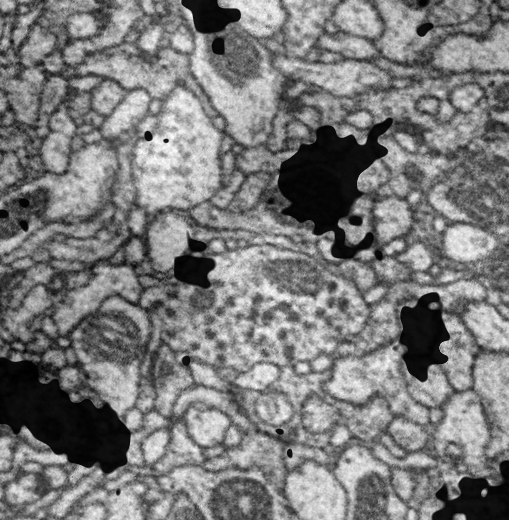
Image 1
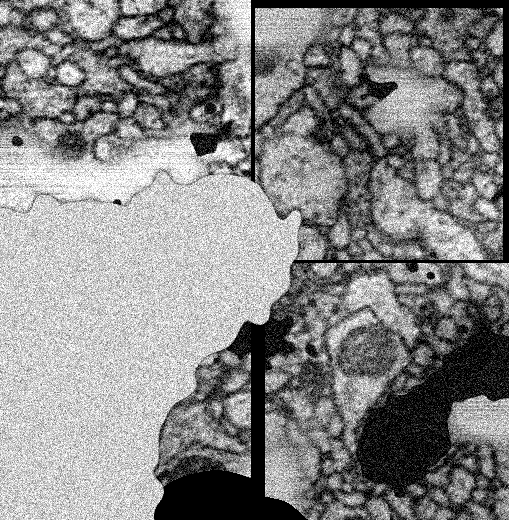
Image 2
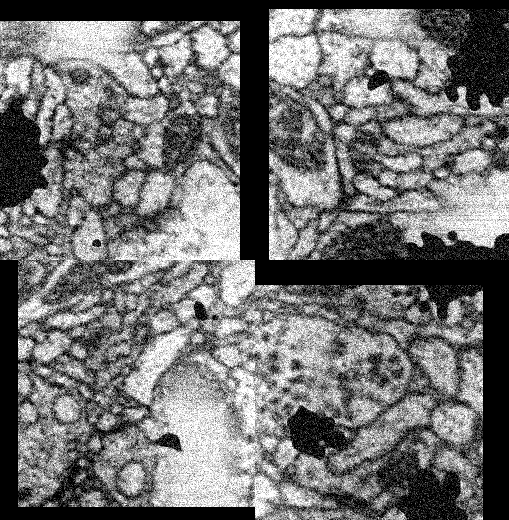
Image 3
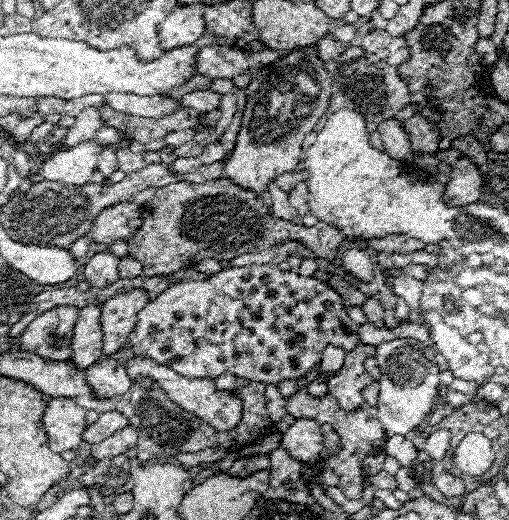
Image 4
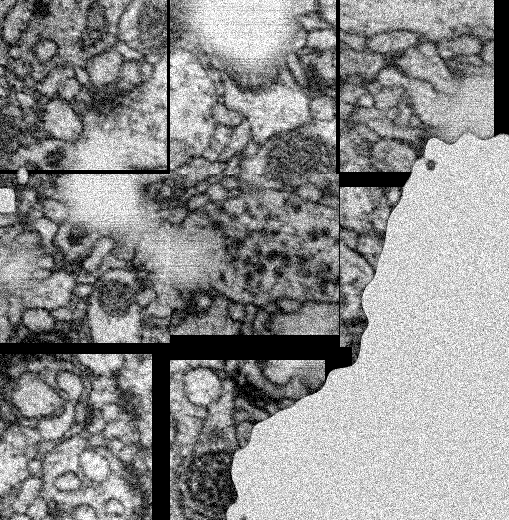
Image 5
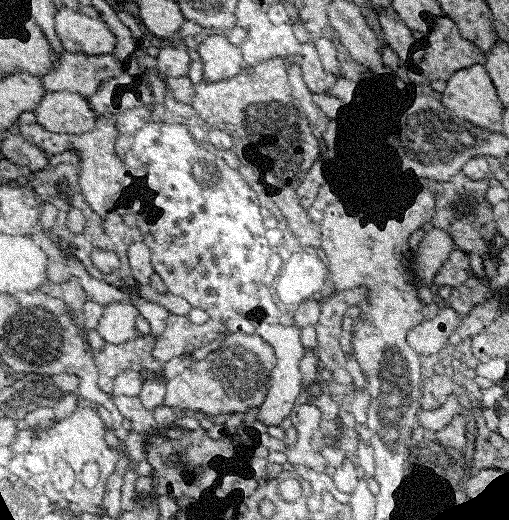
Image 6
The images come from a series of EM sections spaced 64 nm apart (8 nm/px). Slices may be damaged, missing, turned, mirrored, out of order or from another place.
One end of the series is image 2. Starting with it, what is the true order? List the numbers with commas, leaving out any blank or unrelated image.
2, 1, 6, 3, 4, 5

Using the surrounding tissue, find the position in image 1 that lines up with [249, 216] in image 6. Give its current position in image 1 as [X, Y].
[245, 259]

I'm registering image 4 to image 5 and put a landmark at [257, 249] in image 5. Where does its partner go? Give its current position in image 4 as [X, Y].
[265, 324]

